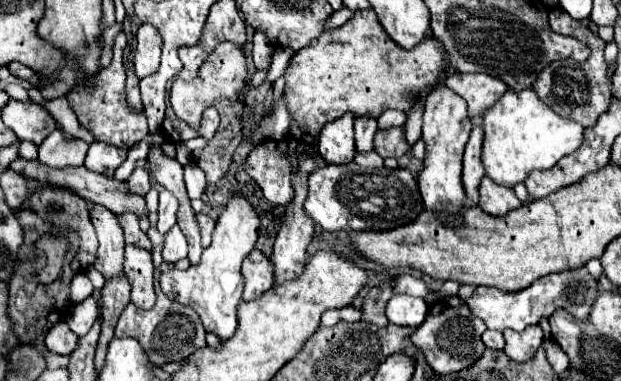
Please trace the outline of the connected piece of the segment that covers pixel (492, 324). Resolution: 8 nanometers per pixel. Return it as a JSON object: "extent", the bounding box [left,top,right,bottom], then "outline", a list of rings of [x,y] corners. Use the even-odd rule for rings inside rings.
{"extent":[465,269,597,331],"outline":[[[577,269],[577,271],[563,271],[541,277],[531,287],[515,293],[499,291],[495,287],[477,287],[475,293],[465,303],[469,305],[475,317],[485,321],[487,329],[523,331],[525,327],[539,323],[541,317],[549,317],[555,311],[555,299],[561,299],[561,307],[565,307],[571,315],[575,315],[577,319],[585,319],[591,311],[595,295],[597,295],[597,281],[591,279],[587,269]]]}

